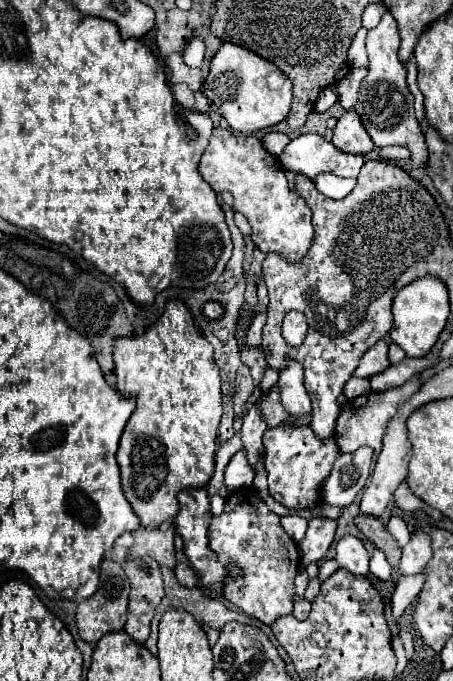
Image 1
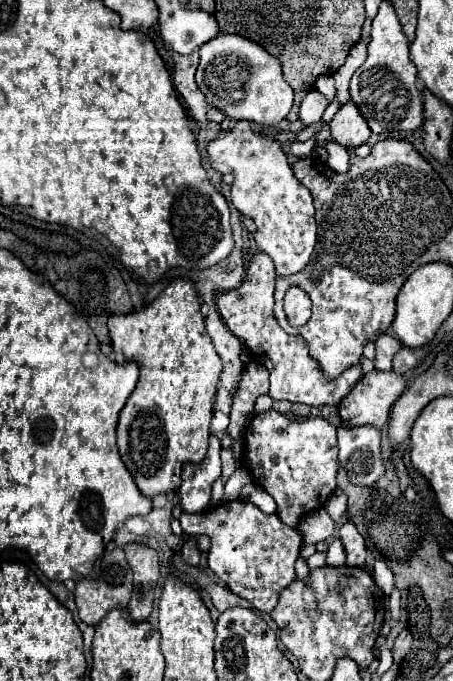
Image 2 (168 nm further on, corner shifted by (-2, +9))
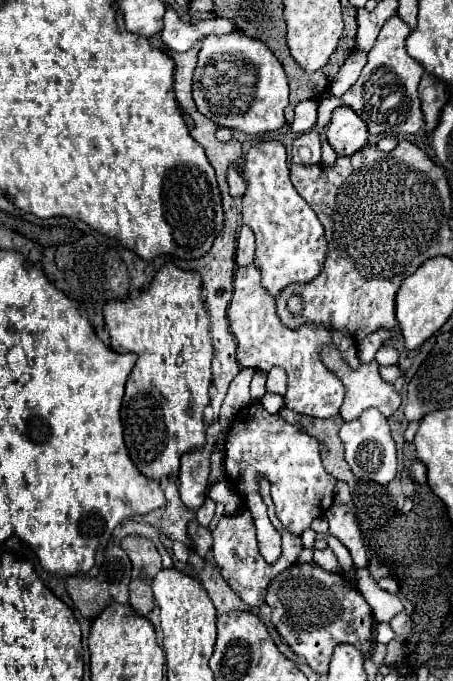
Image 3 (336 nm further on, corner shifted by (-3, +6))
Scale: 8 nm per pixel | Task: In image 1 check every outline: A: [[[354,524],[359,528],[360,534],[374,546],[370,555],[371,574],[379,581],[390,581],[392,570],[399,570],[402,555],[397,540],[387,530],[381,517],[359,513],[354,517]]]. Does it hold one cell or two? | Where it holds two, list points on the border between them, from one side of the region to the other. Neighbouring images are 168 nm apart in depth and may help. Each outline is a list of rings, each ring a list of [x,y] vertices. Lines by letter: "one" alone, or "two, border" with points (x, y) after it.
A: two, border (374, 549), (378, 549), (394, 569)

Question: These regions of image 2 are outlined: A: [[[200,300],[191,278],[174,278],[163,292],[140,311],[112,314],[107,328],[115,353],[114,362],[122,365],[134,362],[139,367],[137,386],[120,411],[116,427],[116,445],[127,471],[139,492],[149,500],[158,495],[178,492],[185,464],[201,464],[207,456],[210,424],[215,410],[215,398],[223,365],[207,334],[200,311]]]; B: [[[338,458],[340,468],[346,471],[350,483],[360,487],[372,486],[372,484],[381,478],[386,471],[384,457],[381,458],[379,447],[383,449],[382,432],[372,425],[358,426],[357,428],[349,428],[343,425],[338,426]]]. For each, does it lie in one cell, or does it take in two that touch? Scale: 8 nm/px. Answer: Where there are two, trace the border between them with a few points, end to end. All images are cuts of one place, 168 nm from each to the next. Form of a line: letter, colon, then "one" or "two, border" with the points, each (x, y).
A: one
B: one

